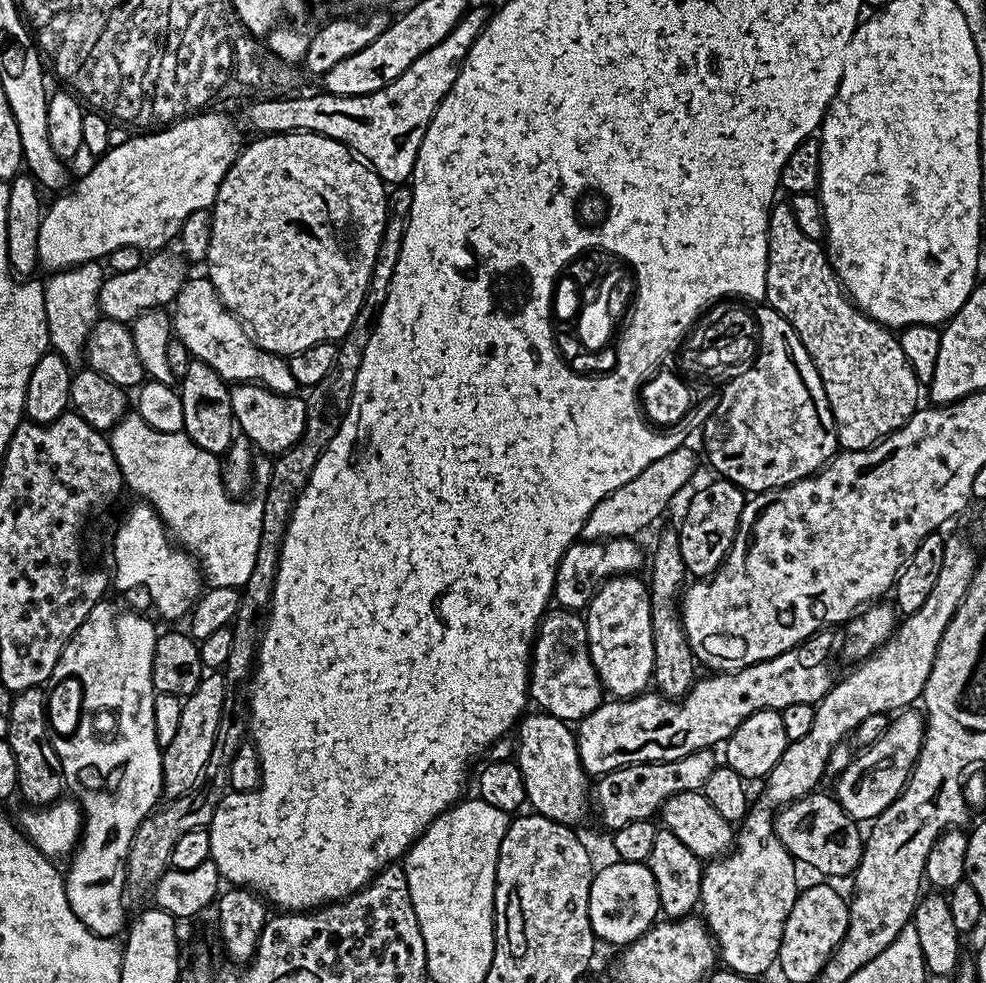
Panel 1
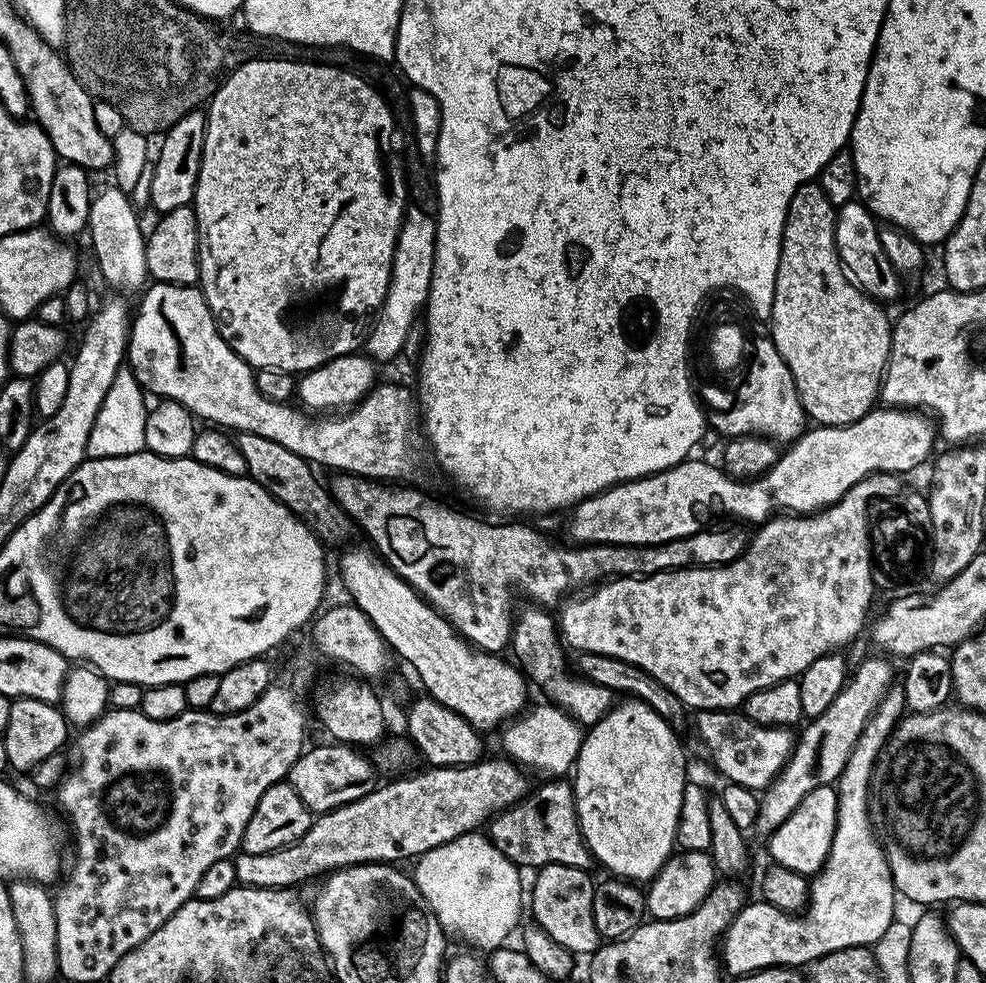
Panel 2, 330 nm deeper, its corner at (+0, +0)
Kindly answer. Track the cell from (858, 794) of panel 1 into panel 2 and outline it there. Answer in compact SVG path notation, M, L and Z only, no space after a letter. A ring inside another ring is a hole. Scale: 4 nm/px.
M827 784L818 786L818 790L810 790L810 794L802 798L798 810L794 810L794 814L790 814L790 818L786 818L786 822L782 822L782 826L778 826L767 837L768 852L772 855L771 863L786 870L800 872L806 877L819 872L828 857L837 818L838 798L835 787Z

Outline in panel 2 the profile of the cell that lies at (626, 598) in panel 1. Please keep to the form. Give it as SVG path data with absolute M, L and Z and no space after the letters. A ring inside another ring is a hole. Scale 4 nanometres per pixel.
M624 698L597 724L591 725L580 741L580 752L570 780L576 799L576 821L593 861L613 877L651 882L677 847L678 814L682 810L684 785L689 783L690 776L684 761L684 748L672 728L675 727L646 702Z

